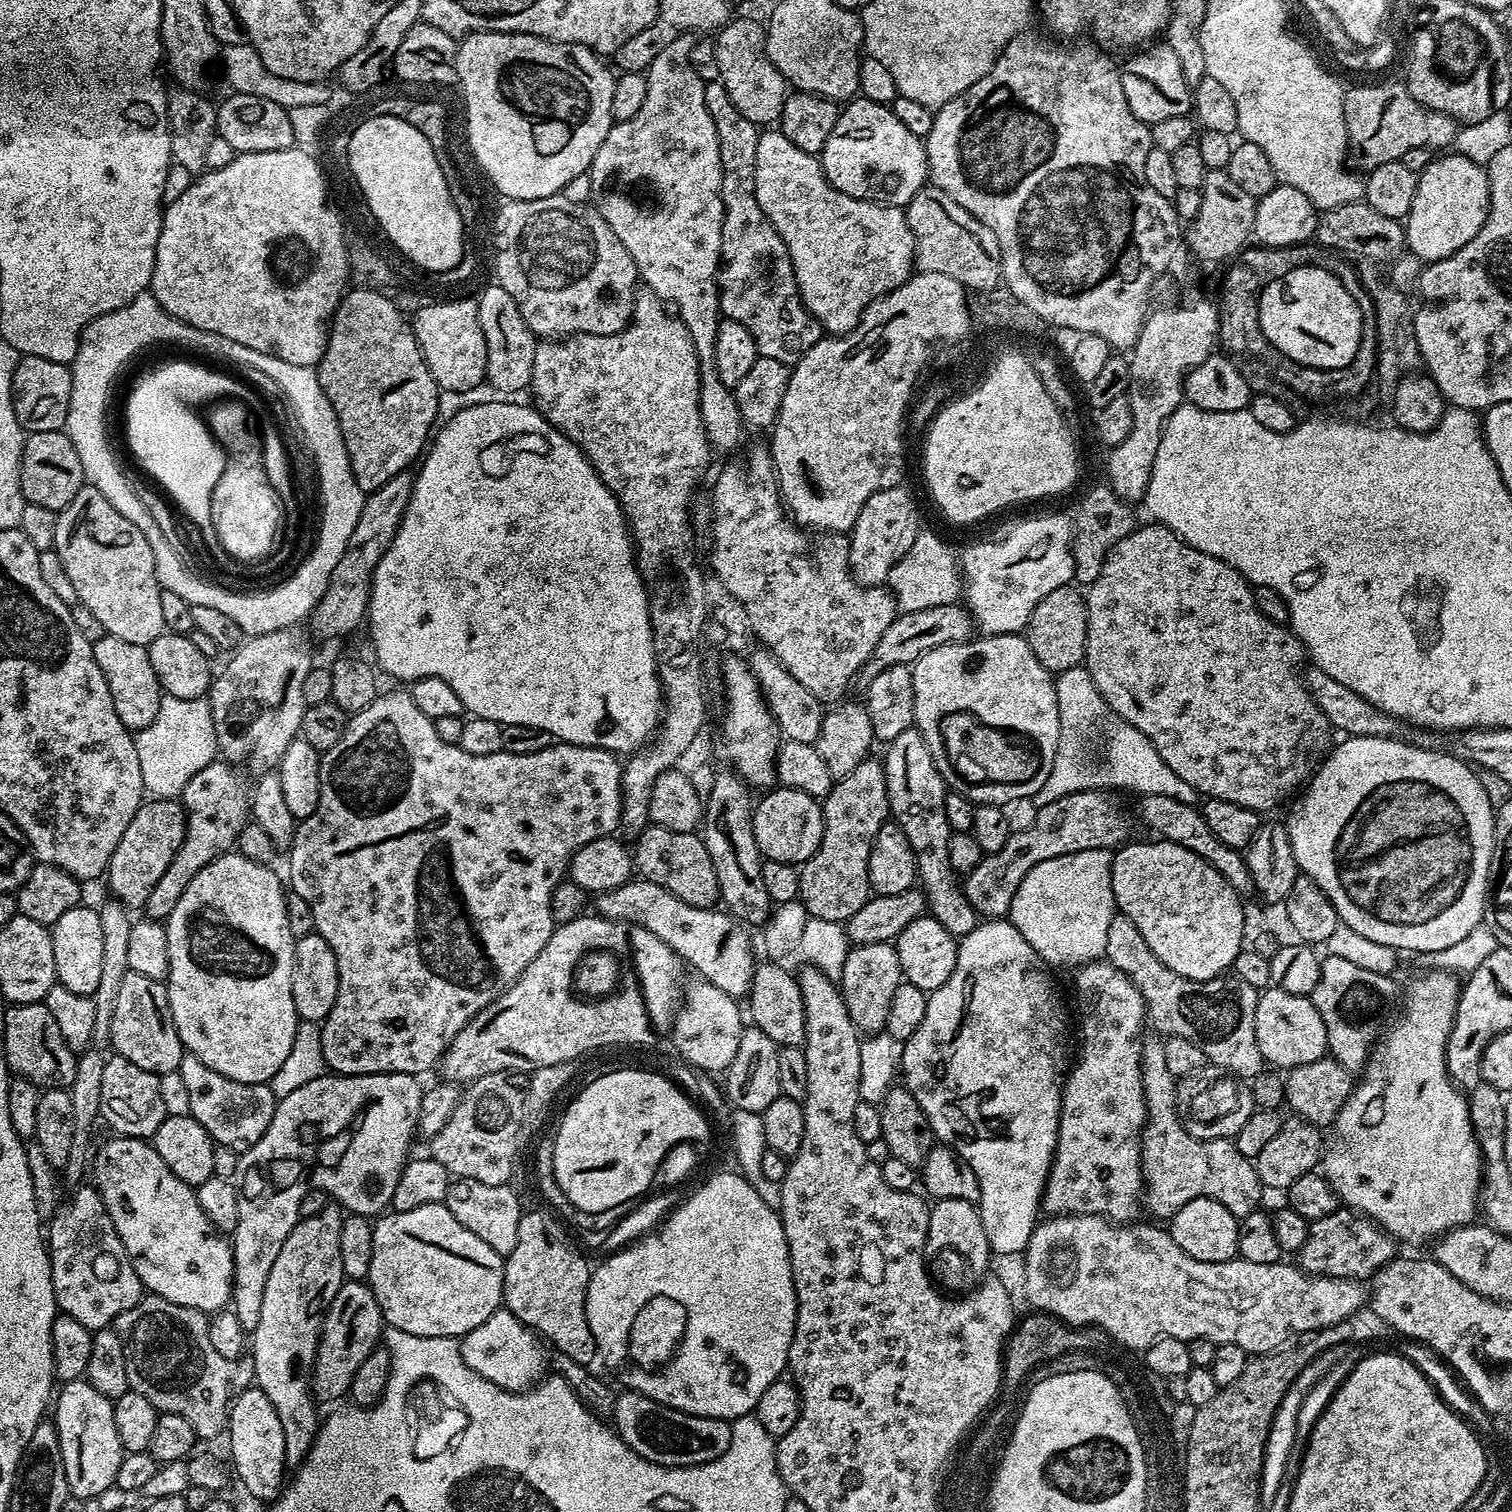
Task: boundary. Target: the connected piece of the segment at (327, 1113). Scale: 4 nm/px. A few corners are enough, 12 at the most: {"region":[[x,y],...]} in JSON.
{"region":[[323,1074],[278,1100],[234,1177],[230,1311],[258,1326],[311,1184],[391,1205],[417,1077]]}

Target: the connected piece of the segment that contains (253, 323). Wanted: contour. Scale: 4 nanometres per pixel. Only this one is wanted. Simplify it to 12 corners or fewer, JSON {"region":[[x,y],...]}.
{"region":[[300,146],[163,209],[150,291],[310,368],[350,279]]}

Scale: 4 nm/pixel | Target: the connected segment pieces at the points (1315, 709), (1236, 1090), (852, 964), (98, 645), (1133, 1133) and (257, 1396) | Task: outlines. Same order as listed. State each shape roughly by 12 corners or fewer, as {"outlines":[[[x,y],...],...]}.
{"outlines":[[[1133,528],[1087,589],[1109,709],[1261,814],[1334,729],[1226,562]],[[1205,1066],[1176,1107],[1196,1140],[1226,1140],[1254,1111],[1239,1076]],[[891,943],[849,947],[838,987],[853,1026],[883,1033],[902,977]],[[105,634],[92,653],[122,726],[150,726],[162,693],[147,647]],[[1107,962],[1074,976],[1042,1208],[1141,1219],[1144,999]],[[260,1388],[235,1393],[227,1436],[254,1499],[286,1484],[286,1434]]]}

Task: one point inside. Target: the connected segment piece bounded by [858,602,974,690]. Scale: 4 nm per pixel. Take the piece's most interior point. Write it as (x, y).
(910, 634)

